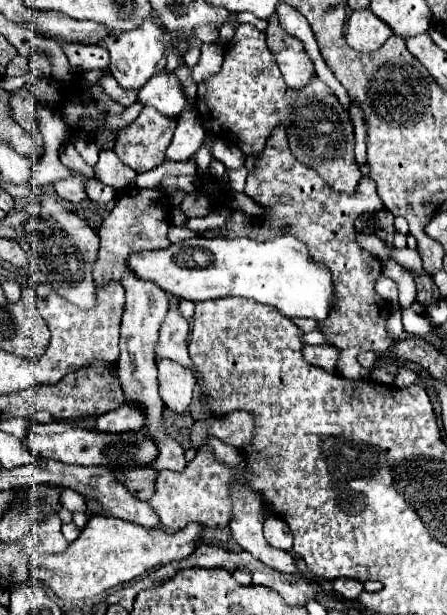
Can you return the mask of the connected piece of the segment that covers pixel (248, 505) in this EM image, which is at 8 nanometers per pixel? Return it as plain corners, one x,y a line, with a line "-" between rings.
231,481
231,487
229,487
229,495
231,495
231,501
233,501
233,517
231,517
231,533
233,533
233,539
245,549
249,551
255,559
259,559
261,563
265,563
267,567
273,567
281,573
299,573
299,569
295,567
295,561
293,561
293,555
289,551
279,551
275,547
271,547
265,537
263,537
263,513
261,513
261,499
257,495
257,491
251,491
249,483
247,481

